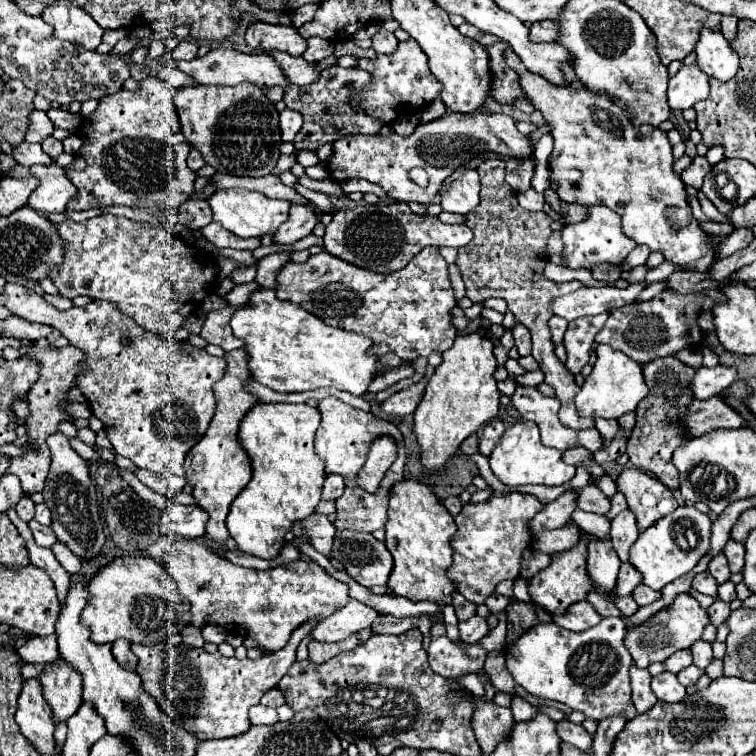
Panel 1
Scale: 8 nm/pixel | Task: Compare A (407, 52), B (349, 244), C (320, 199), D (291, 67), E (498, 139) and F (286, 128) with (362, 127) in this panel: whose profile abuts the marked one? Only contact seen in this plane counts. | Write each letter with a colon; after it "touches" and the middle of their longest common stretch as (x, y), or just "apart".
A: touches (361, 88)
B: apart
C: apart
D: touches (306, 83)
E: touches (354, 134)
F: touches (302, 120)

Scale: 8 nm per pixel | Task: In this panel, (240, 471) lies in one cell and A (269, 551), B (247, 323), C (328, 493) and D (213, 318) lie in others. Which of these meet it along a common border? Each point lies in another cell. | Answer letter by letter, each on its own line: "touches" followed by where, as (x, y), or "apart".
A: touches (251, 467)
B: touches (247, 362)
C: apart
D: touches (235, 349)

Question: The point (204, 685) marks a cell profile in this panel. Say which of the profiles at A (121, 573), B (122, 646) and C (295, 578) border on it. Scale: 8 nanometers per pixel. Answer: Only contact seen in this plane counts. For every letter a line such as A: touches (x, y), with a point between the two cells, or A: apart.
A: touches (150, 643)
B: touches (135, 655)
C: touches (289, 637)

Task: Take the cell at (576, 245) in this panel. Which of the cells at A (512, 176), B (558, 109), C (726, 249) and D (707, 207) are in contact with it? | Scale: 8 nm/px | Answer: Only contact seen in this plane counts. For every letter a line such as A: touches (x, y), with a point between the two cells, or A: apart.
A: apart
B: touches (618, 218)
C: apart
D: apart

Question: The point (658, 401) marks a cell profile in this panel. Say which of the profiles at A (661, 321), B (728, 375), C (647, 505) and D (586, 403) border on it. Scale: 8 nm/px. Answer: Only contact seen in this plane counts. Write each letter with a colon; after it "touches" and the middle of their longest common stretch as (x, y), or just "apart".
A: touches (657, 357)
B: touches (690, 384)
C: touches (641, 469)
D: touches (647, 387)

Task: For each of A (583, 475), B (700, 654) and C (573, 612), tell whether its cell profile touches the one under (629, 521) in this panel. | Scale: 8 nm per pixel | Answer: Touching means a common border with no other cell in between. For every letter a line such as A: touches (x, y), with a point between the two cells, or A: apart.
A: apart
B: apart
C: apart

